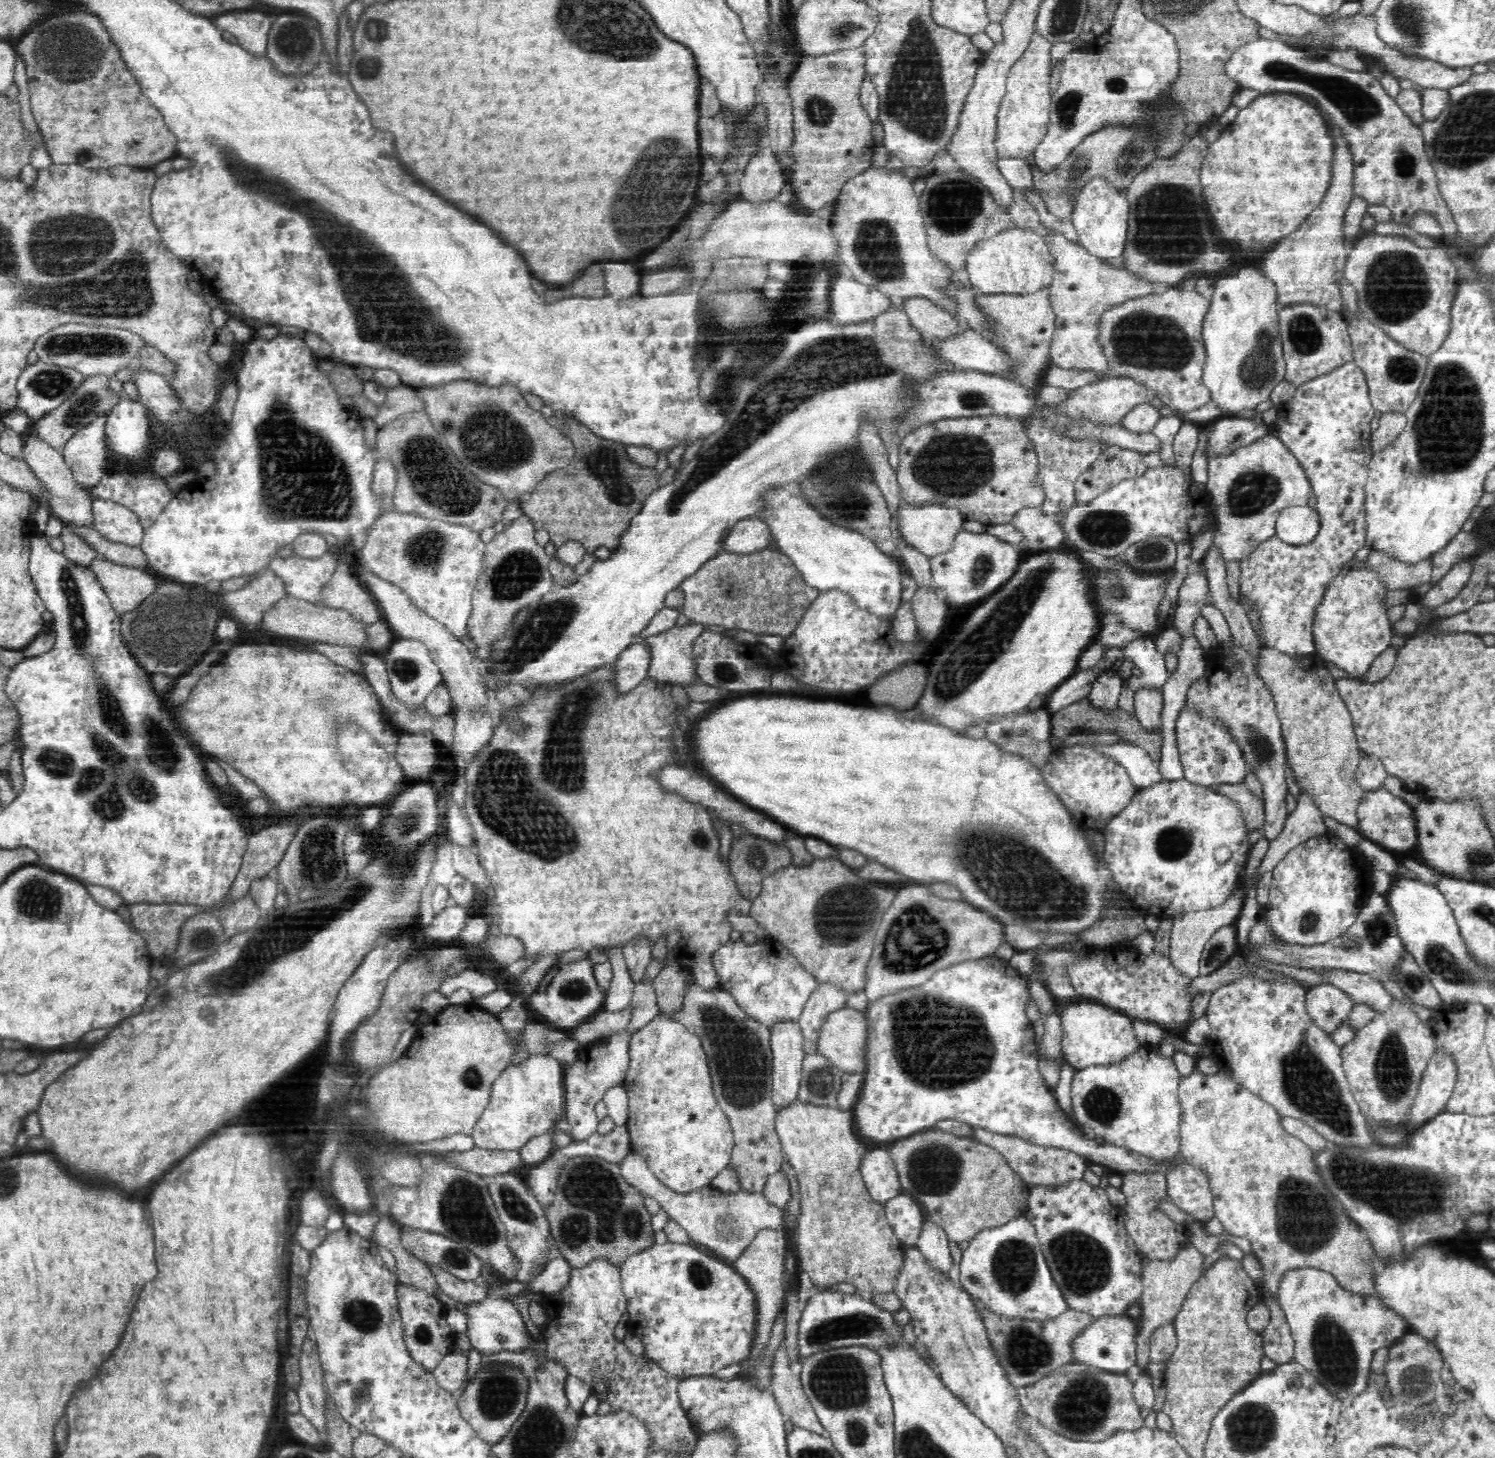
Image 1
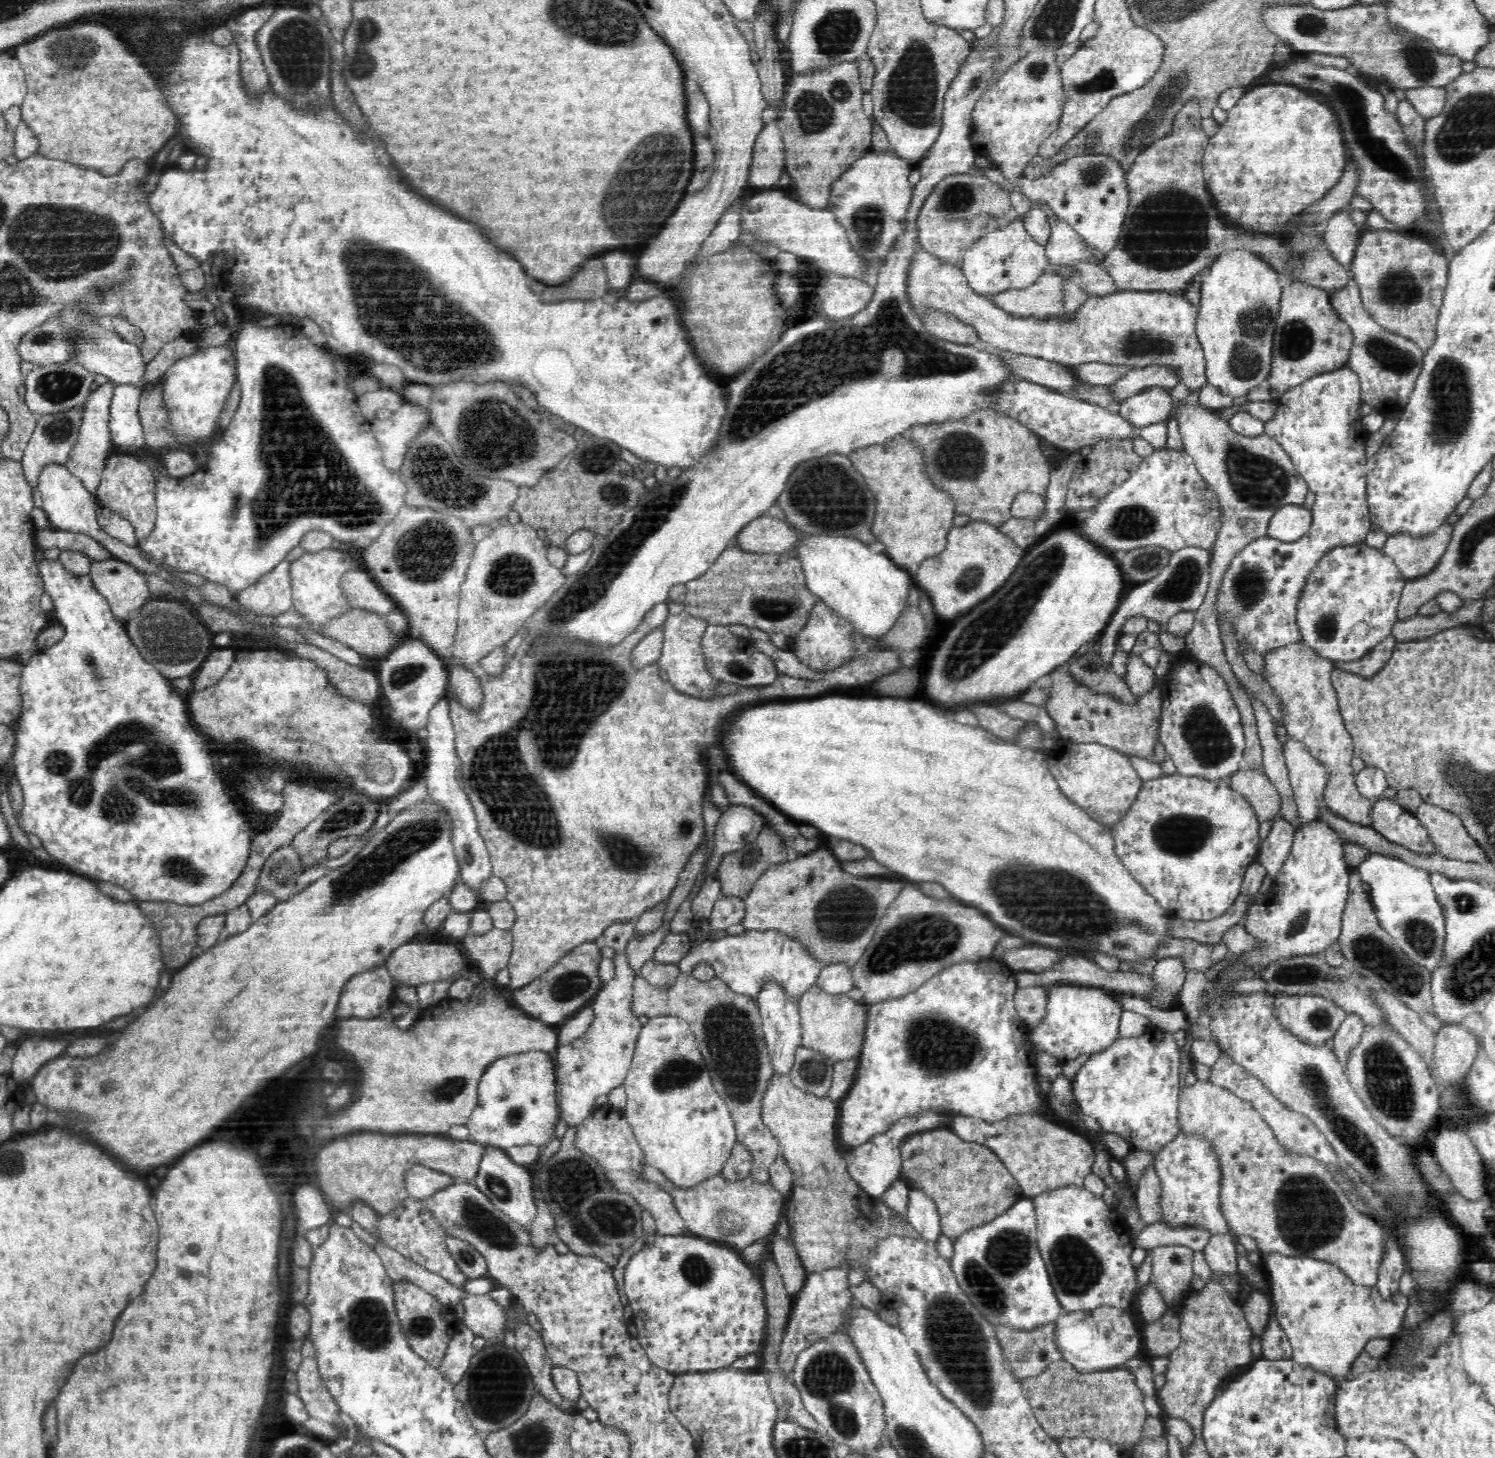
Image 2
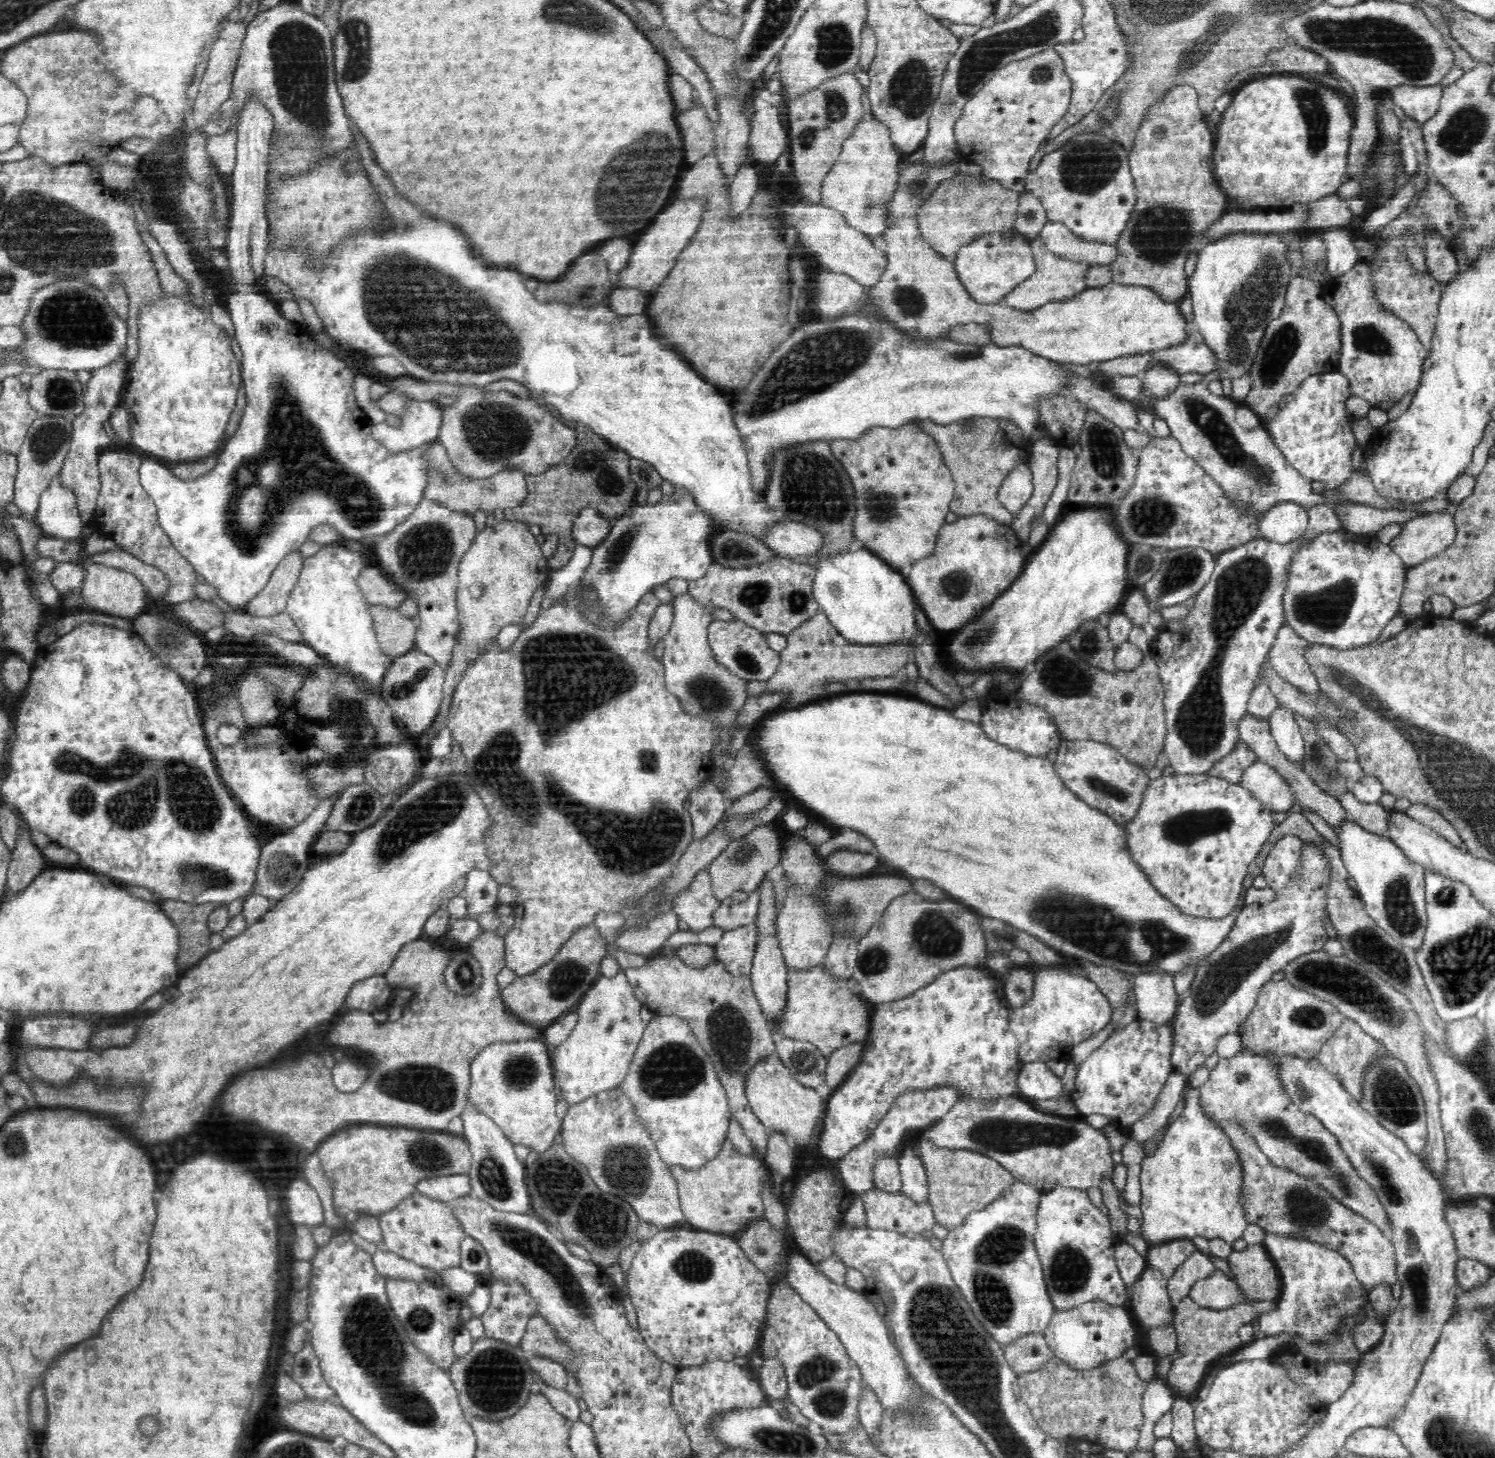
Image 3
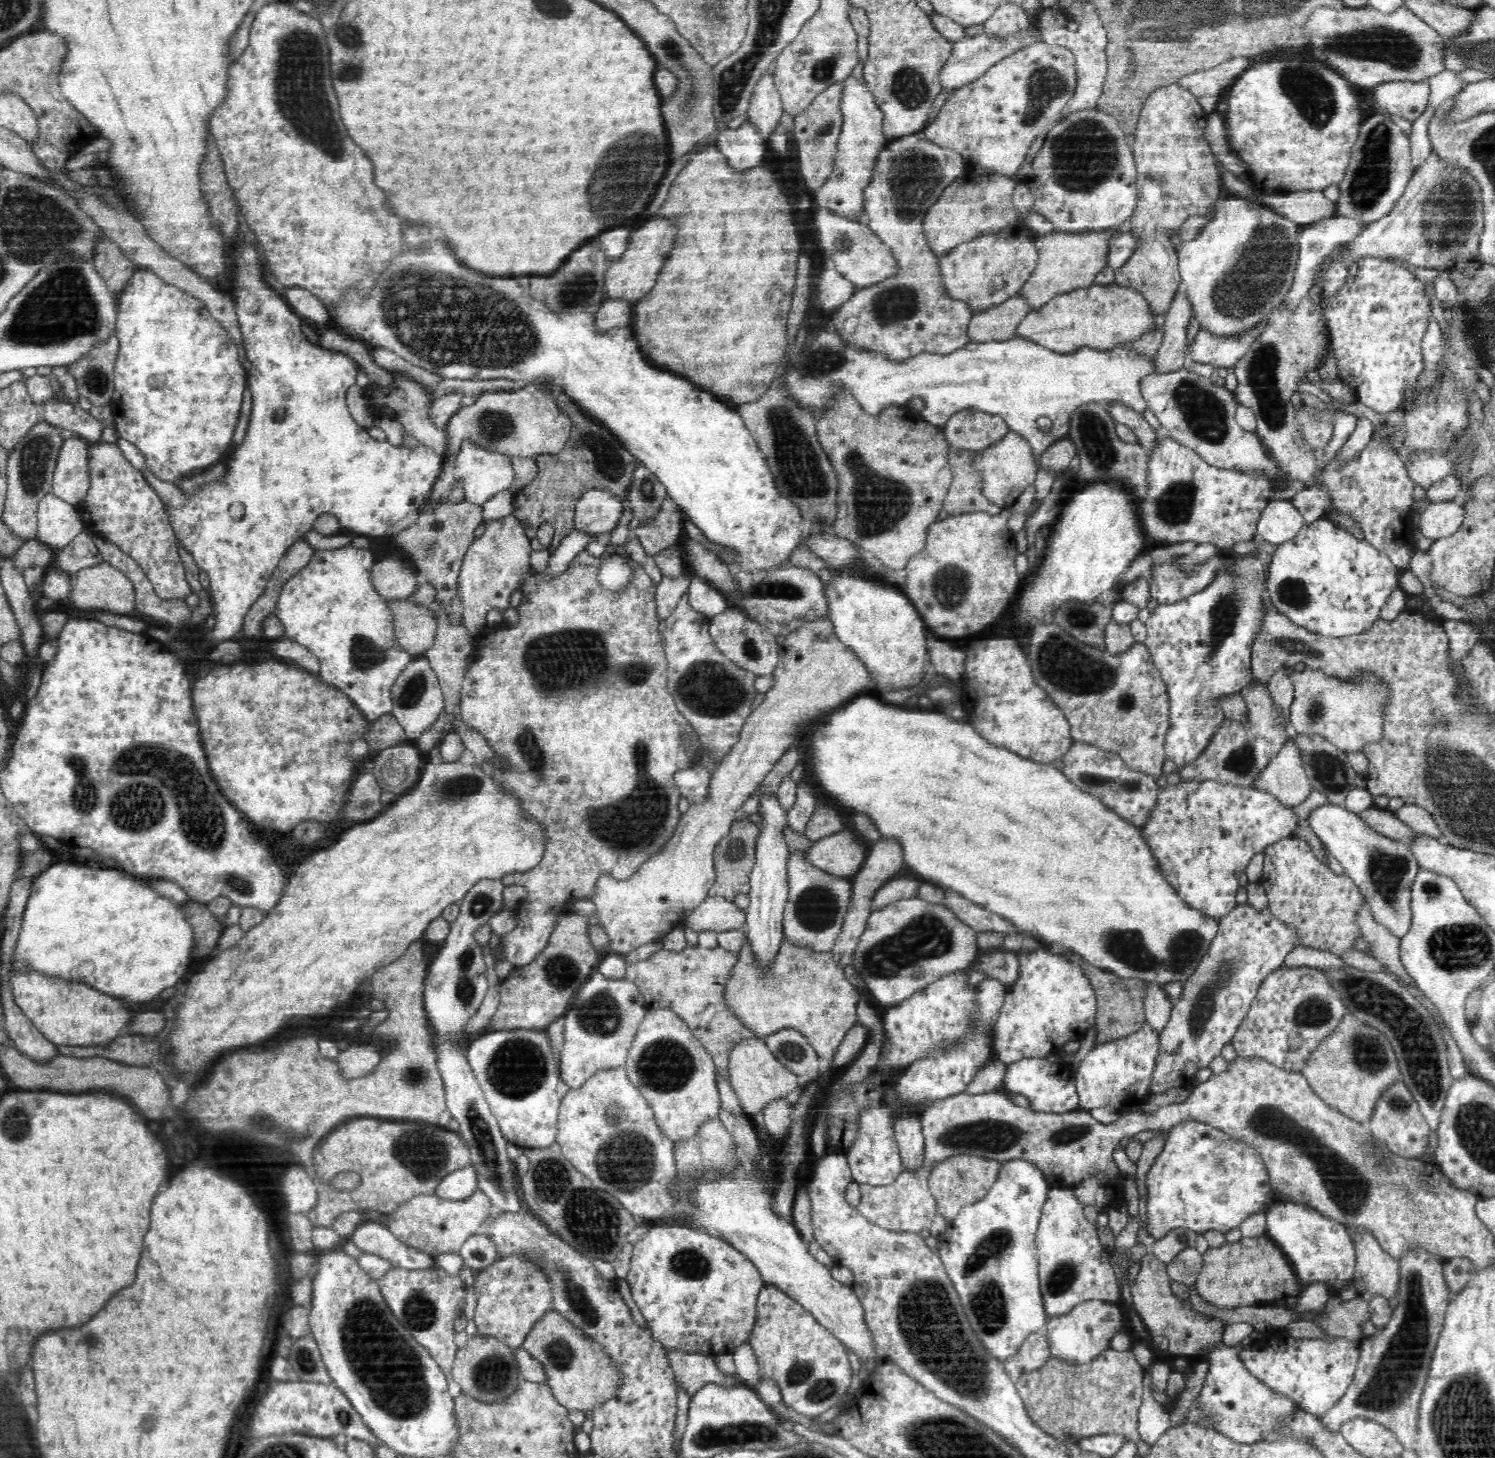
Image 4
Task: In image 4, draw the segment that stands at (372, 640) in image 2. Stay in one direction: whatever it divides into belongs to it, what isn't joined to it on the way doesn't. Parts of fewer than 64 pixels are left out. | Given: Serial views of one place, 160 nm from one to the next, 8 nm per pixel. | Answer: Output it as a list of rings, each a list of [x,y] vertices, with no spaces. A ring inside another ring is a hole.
[[[410,598],[388,601],[392,615],[393,638],[401,650],[413,656],[423,655],[436,638],[436,619],[429,607]]]

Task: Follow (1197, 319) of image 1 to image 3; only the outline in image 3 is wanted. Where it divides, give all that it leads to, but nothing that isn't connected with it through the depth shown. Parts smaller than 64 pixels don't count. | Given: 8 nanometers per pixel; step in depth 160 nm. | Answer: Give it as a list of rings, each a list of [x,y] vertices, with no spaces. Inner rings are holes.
[[[903,156],[904,169],[900,171],[898,190],[890,204],[890,226],[881,236],[880,245],[887,256],[887,267],[884,275],[876,286],[869,288],[870,309],[876,309],[878,313],[890,321],[894,321],[900,329],[904,329],[910,335],[918,337],[942,337],[948,339],[947,330],[953,325],[978,323],[989,328],[989,340],[998,346],[1020,346],[1032,354],[1048,359],[1054,363],[1095,365],[1105,360],[1131,357],[1136,354],[1152,354],[1152,352],[1166,350],[1167,348],[1184,344],[1188,340],[1191,328],[1182,316],[1178,301],[1168,301],[1158,292],[1145,287],[1124,287],[1110,282],[1100,288],[1087,288],[1072,296],[1071,299],[1062,302],[1044,304],[1034,311],[1021,311],[1004,304],[1003,301],[994,304],[984,304],[976,301],[964,285],[960,283],[955,264],[938,254],[922,238],[917,226],[916,214],[928,196],[944,180],[952,178],[958,172],[959,159],[948,162],[943,167],[930,167],[926,161],[918,160],[912,164]]]

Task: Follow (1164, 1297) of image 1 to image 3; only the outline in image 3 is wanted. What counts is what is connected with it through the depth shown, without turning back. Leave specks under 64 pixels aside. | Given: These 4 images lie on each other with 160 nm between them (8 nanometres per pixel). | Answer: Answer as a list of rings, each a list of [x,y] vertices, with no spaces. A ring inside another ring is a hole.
[[[1183,1237],[1149,1246],[1146,1260],[1153,1270],[1160,1271],[1168,1280],[1196,1250],[1192,1240]]]

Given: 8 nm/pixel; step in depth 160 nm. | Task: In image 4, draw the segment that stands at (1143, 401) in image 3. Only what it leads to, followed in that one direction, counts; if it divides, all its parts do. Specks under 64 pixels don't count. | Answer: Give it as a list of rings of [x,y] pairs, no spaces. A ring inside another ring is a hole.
[[[1180,284],[1167,314],[1163,317],[1164,338],[1154,358],[1156,373],[1174,372],[1187,366],[1185,360],[1186,329],[1193,317],[1192,303],[1185,296],[1184,284]]]

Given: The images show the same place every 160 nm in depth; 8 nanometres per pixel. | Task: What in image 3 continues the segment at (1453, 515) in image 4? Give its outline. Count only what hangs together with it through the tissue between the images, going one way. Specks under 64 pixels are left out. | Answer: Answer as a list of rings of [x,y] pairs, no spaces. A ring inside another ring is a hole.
[[[1451,510],[1419,513],[1405,523],[1400,536],[1396,536],[1389,546],[1406,568],[1418,567],[1451,546],[1456,532]]]

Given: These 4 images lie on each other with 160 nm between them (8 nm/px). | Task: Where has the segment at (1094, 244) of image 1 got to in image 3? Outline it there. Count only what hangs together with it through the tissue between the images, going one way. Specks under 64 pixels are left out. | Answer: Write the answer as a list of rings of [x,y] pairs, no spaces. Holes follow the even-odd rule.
[[[1083,133],[1059,151],[1046,153],[1036,170],[1025,177],[1025,192],[1040,199],[1049,221],[1064,223],[1083,239],[1114,244],[1136,206],[1128,153],[1104,137]]]

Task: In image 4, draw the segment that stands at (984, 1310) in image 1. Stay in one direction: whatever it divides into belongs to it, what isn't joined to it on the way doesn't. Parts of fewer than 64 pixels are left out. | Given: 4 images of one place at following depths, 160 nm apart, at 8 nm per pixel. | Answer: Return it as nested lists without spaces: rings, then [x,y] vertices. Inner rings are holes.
[[[1036,1331],[1026,1337],[1014,1356],[1006,1358],[1005,1371],[1016,1381],[1024,1373],[1042,1368],[1052,1357],[1047,1335]]]

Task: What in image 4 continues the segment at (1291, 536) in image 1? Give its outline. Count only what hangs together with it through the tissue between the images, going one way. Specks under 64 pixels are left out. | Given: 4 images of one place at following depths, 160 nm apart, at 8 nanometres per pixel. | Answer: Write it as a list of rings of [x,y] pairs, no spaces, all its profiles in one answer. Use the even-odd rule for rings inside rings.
[[[1275,499],[1258,520],[1257,536],[1270,545],[1280,545],[1292,540],[1306,526],[1303,514],[1290,500]]]

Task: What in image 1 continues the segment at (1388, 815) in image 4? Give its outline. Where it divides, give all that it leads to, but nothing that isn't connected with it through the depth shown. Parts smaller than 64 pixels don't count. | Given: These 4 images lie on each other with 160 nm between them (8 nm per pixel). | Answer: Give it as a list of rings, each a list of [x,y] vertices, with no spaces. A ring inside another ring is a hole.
[[[1263,646],[1260,654],[1260,666],[1256,671],[1274,695],[1275,708],[1284,733],[1288,764],[1295,773],[1301,792],[1316,803],[1323,816],[1330,816],[1342,824],[1357,829],[1357,805],[1360,804],[1361,797],[1366,791],[1356,780],[1355,772],[1363,754],[1359,749],[1351,714],[1344,699],[1340,698],[1335,687],[1335,679],[1328,671],[1324,661],[1317,655],[1292,657],[1271,646]]]

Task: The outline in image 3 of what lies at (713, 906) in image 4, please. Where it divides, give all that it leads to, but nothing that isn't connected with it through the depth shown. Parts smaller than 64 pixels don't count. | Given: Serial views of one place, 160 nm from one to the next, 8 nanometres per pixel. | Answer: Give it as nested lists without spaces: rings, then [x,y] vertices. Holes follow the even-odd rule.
[[[762,887],[754,889],[743,902],[725,897],[721,900],[718,910],[714,912],[714,926],[719,926],[725,931],[746,927],[760,916],[760,904],[762,904]]]

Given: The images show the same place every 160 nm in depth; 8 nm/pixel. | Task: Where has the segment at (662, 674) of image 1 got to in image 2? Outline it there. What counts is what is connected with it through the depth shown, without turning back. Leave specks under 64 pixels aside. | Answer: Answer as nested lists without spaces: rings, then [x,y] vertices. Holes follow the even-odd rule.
[[[685,610],[669,616],[664,626],[664,642],[661,654],[656,662],[658,668],[663,668],[668,676],[669,683],[680,692],[702,700],[710,700],[716,697],[718,681],[712,678],[705,666],[704,655],[701,654],[701,636],[709,624],[690,616]]]

